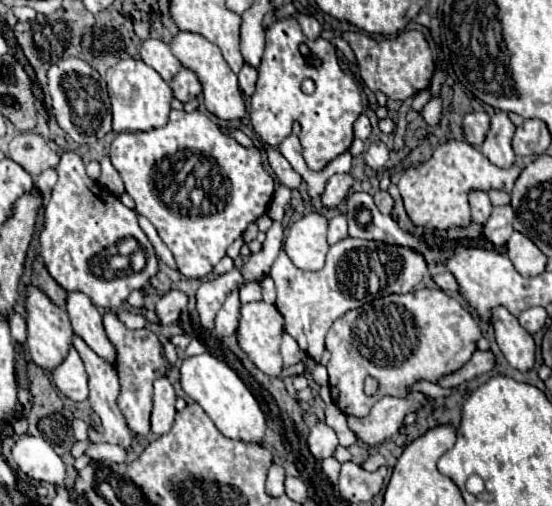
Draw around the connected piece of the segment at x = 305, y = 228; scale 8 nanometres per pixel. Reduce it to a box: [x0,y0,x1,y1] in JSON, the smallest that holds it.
[283,212,329,270]

